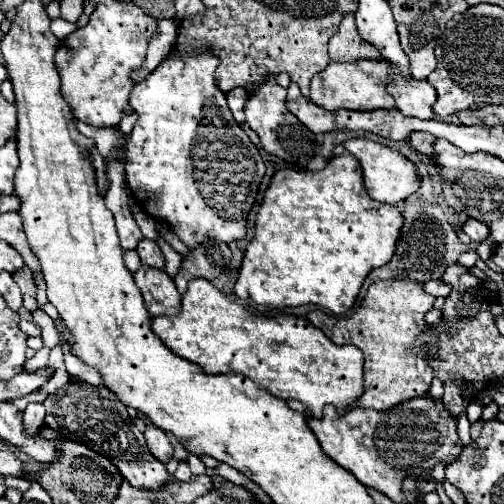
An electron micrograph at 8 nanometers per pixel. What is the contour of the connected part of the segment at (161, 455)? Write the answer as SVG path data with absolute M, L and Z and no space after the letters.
M148 425L146 431L144 431L144 437L146 437L146 443L148 443L150 453L152 453L156 459L160 459L162 463L168 463L168 461L172 459L172 445L170 445L170 441L168 441L168 437L164 435L162 429Z

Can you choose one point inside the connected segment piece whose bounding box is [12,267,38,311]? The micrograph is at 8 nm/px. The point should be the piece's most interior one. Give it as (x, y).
(23, 277)

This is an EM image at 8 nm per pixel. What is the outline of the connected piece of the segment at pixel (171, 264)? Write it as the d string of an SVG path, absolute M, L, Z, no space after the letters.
M158 235L158 241L156 241L156 243L160 245L160 249L162 249L164 257L166 257L166 267L164 267L164 269L168 269L168 275L170 275L170 277L174 277L174 273L176 273L178 267L180 267L180 255L170 247L170 243L168 243L162 235Z

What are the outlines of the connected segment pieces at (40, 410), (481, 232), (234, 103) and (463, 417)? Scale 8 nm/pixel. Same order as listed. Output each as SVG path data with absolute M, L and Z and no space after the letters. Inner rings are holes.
M28 403L24 411L24 431L28 437L34 437L44 425L44 407L40 403Z
M468 219L468 221L462 225L462 231L464 231L474 243L482 241L482 239L488 237L488 233L490 233L490 229L488 229L484 223L476 221L476 219Z
M236 87L232 91L228 91L228 105L230 105L230 111L234 115L234 119L238 123L244 123L244 101L248 97L248 91L244 87Z
M467 412L461 413L458 417L457 429L458 435L460 438L461 443L464 446L467 446L472 443L471 436L470 436L470 427L471 424L467 418Z

